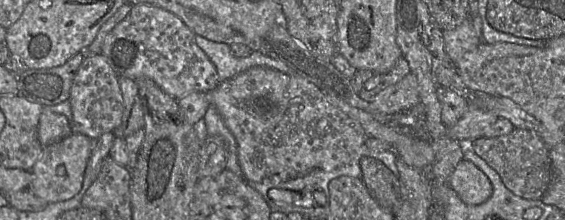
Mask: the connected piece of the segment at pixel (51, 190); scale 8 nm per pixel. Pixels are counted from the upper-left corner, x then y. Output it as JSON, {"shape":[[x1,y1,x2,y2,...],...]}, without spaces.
{"shape":[[80,133,69,136,43,147,41,155,33,165,32,180,27,190,47,203,60,202,74,197,81,189,84,172,94,140]]}

